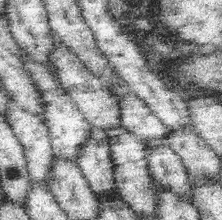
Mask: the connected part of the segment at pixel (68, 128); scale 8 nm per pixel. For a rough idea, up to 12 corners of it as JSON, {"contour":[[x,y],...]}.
{"contour":[[28,61],[49,111],[59,161],[78,165],[94,128],[45,72]]}

